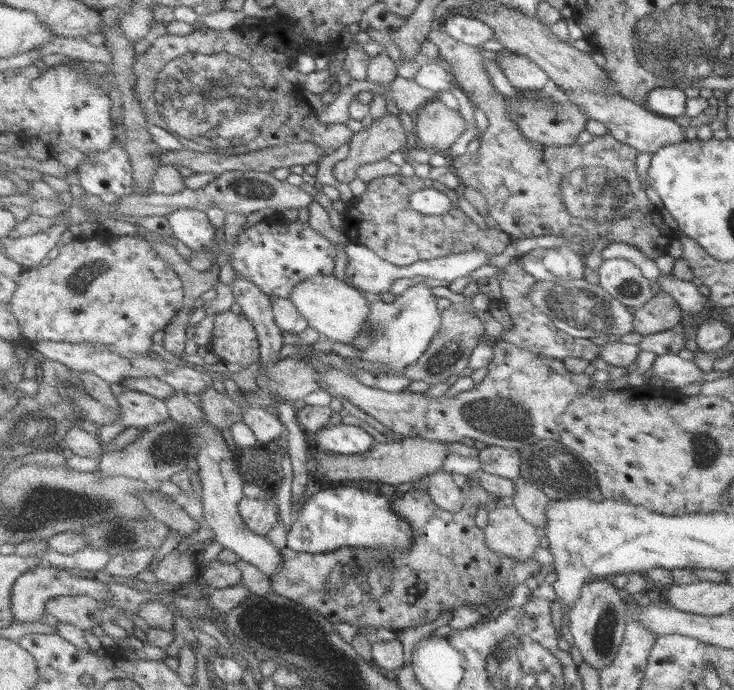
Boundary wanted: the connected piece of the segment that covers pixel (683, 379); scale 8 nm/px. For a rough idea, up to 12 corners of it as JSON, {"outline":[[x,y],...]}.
{"outline":[[658,355],[651,369],[674,387],[704,382],[704,372],[678,355]]}

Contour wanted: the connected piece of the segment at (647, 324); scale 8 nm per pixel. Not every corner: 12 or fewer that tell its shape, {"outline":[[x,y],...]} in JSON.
{"outline":[[666,291],[634,313],[645,335],[679,326],[683,312]]}

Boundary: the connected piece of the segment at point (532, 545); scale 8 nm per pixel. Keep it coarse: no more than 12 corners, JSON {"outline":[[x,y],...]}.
{"outline":[[518,507],[493,508],[492,550],[526,563],[546,540]]}

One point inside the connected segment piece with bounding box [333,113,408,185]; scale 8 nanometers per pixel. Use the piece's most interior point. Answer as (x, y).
(386, 136)

